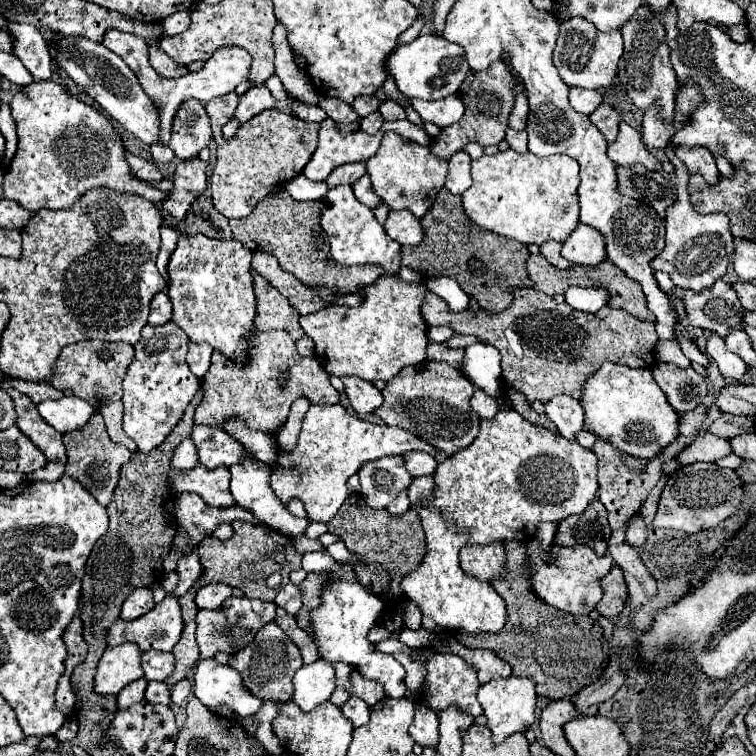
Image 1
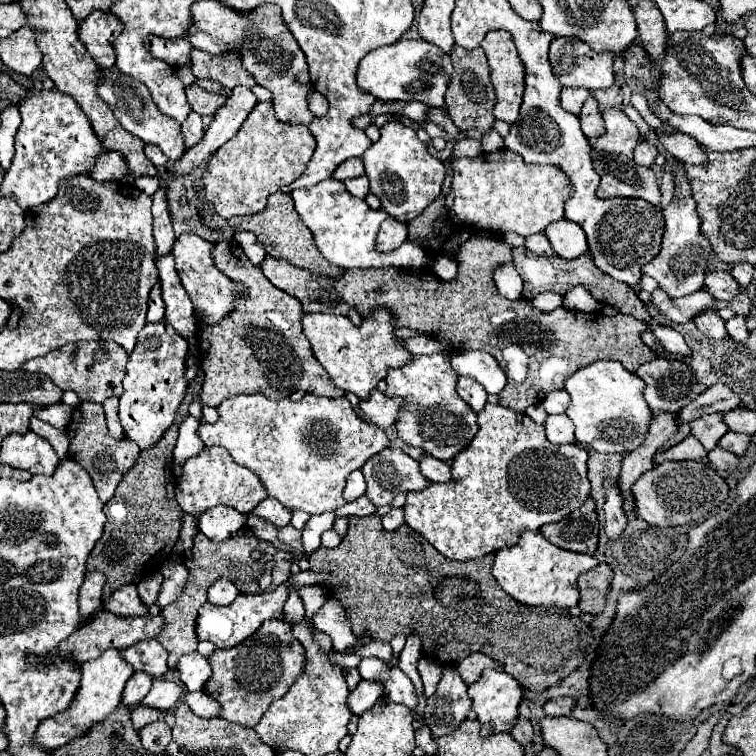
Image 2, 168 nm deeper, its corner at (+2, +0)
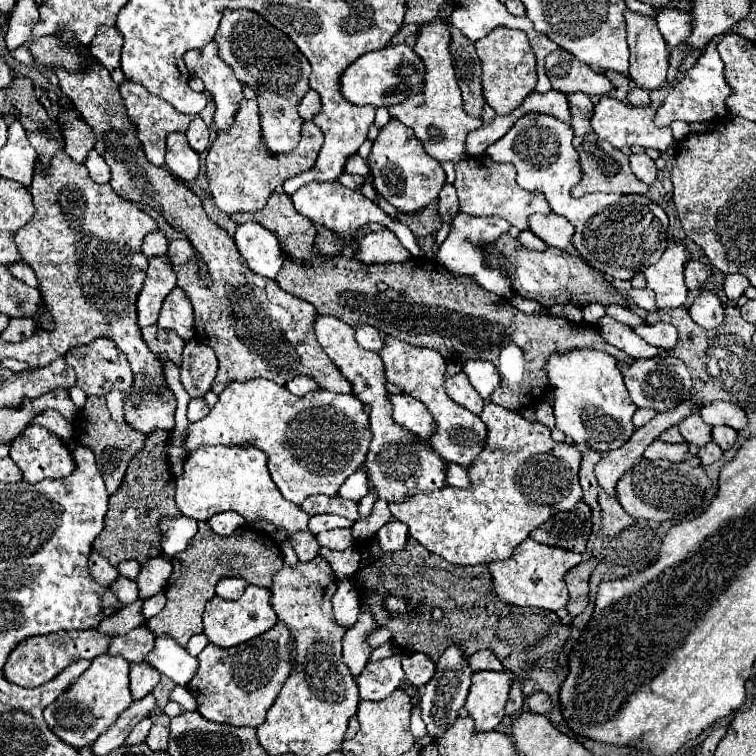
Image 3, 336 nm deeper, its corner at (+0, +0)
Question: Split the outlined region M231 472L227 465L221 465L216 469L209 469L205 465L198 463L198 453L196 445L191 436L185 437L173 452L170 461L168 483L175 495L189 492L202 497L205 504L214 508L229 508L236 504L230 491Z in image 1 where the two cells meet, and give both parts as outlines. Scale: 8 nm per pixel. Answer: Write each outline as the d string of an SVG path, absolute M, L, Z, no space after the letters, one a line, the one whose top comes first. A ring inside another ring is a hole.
M191 436L185 437L173 452L170 461L170 470L176 472L187 472L200 465L196 445Z
M200 464L187 472L169 470L168 483L175 495L189 492L202 497L214 508L229 508L236 504L230 491L231 472L227 465L209 469Z

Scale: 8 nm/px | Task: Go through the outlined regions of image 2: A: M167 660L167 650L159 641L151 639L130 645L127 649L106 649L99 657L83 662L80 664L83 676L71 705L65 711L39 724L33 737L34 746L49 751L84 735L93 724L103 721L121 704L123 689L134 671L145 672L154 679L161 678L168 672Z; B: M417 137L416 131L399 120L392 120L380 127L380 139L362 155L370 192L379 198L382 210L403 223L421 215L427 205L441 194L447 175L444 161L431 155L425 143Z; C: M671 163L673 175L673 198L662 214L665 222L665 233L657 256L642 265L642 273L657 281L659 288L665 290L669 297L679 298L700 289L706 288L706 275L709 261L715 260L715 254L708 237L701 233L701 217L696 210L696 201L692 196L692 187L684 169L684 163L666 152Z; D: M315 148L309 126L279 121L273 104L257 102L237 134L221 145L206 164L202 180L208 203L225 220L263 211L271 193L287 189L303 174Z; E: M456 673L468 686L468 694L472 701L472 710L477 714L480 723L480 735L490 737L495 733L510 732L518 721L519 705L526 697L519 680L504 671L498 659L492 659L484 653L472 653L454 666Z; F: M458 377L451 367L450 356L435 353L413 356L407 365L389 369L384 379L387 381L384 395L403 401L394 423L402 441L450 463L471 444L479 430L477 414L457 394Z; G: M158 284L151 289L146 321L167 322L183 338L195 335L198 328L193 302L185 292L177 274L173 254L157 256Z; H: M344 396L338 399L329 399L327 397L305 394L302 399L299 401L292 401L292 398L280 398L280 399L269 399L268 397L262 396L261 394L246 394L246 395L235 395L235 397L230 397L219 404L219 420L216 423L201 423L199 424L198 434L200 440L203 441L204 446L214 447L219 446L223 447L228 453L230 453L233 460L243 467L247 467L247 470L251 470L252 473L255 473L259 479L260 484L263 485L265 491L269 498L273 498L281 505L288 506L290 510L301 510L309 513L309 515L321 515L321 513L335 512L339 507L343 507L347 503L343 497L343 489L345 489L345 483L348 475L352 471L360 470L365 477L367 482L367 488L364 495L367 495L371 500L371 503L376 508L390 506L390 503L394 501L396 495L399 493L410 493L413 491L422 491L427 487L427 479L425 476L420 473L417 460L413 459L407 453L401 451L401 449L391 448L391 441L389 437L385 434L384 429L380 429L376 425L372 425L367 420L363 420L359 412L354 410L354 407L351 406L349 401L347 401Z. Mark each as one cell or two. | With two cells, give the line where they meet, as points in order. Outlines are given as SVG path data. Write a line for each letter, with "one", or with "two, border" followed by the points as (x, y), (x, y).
A: two, border (122, 650), (121, 656), (135, 670)
B: one
C: one
D: one
E: two, border (503, 670), (488, 667), (472, 684), (467, 685)
F: one
G: two, border (159, 283), (161, 298), (164, 303), (164, 320)
H: two, border (390, 448), (388, 447), (377, 452), (360, 470)

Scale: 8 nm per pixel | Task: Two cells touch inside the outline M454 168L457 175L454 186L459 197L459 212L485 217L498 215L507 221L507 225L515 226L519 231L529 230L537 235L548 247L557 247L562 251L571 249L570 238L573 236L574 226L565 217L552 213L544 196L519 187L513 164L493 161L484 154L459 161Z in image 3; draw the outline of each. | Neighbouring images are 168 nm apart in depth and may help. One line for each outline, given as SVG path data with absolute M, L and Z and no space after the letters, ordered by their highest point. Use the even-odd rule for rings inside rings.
M484 154L459 161L454 168L457 175L454 186L459 197L459 212L485 217L498 215L507 221L507 225L515 226L519 231L528 230L529 216L552 212L544 196L519 187L514 165L510 162L499 163Z
M535 213L527 218L529 232L537 235L548 247L557 247L562 251L571 249L571 236L574 233L574 226L556 213L539 214Z

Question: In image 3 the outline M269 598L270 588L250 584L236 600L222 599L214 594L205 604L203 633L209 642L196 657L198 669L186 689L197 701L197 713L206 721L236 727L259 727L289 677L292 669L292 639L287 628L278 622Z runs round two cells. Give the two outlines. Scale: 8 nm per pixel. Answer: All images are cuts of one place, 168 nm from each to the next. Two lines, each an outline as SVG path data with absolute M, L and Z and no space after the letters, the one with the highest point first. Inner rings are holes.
M250 584L245 589L243 595L236 600L222 599L214 594L213 598L207 601L203 613L203 633L209 642L228 648L246 643L265 631L269 631L278 622L277 614L273 612L273 607L269 603L270 588L260 587Z
M277 622L275 627L253 639L249 639L246 643L223 648L215 645L215 643L208 642L204 648L196 657L198 669L186 685L186 689L197 701L197 713L200 713L206 721L212 723L235 725L236 727L259 727L265 721L267 711L277 699L281 686L291 673L293 646L287 628Z

